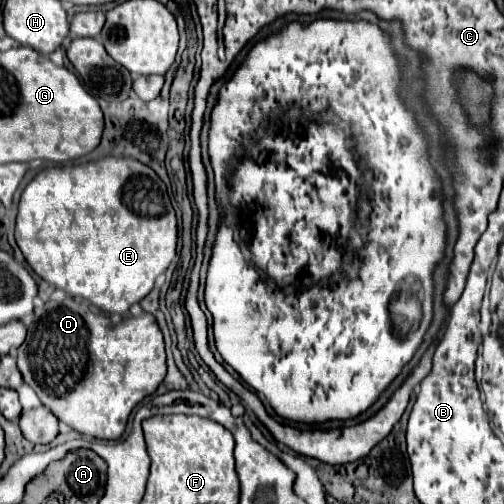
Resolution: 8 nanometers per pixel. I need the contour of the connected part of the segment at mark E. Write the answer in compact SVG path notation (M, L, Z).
M109 156L109 158L97 160L97 162L85 162L85 164L73 164L73 166L55 166L55 168L41 170L27 184L27 188L21 194L17 226L15 226L15 240L17 240L17 246L21 248L27 264L33 268L33 272L37 276L41 276L45 282L49 282L51 286L65 290L71 296L85 298L91 304L95 304L97 308L101 308L103 312L127 314L129 306L139 302L141 298L145 298L151 292L155 278L159 274L163 274L167 270L167 266L171 264L171 260L175 256L175 248L177 248L177 220L175 220L175 210L171 206L165 184L149 166L143 166L143 162L135 162L133 158L111 158Z

